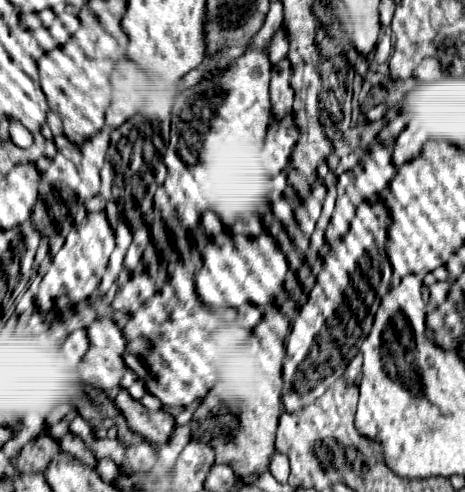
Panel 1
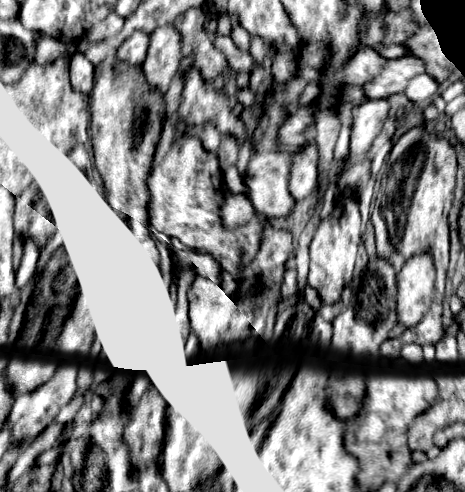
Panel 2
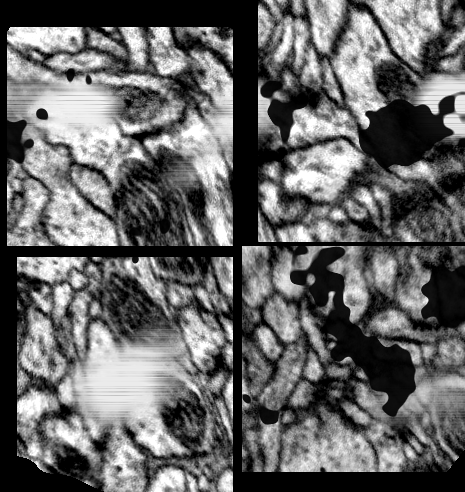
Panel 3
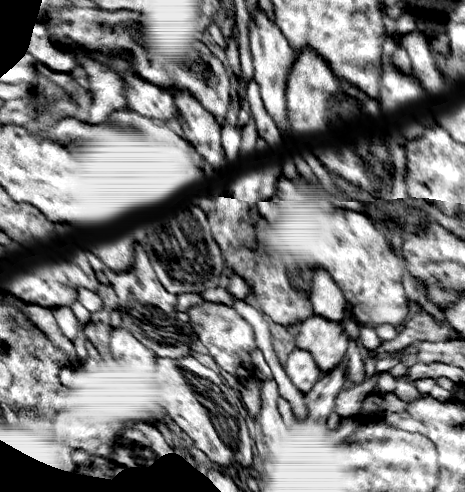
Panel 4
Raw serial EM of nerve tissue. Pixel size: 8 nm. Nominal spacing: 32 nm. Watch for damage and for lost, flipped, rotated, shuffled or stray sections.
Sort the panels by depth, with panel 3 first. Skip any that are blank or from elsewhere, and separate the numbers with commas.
3, 4, 2, 1

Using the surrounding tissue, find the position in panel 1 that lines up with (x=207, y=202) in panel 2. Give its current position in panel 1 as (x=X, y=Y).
(x=170, y=359)

